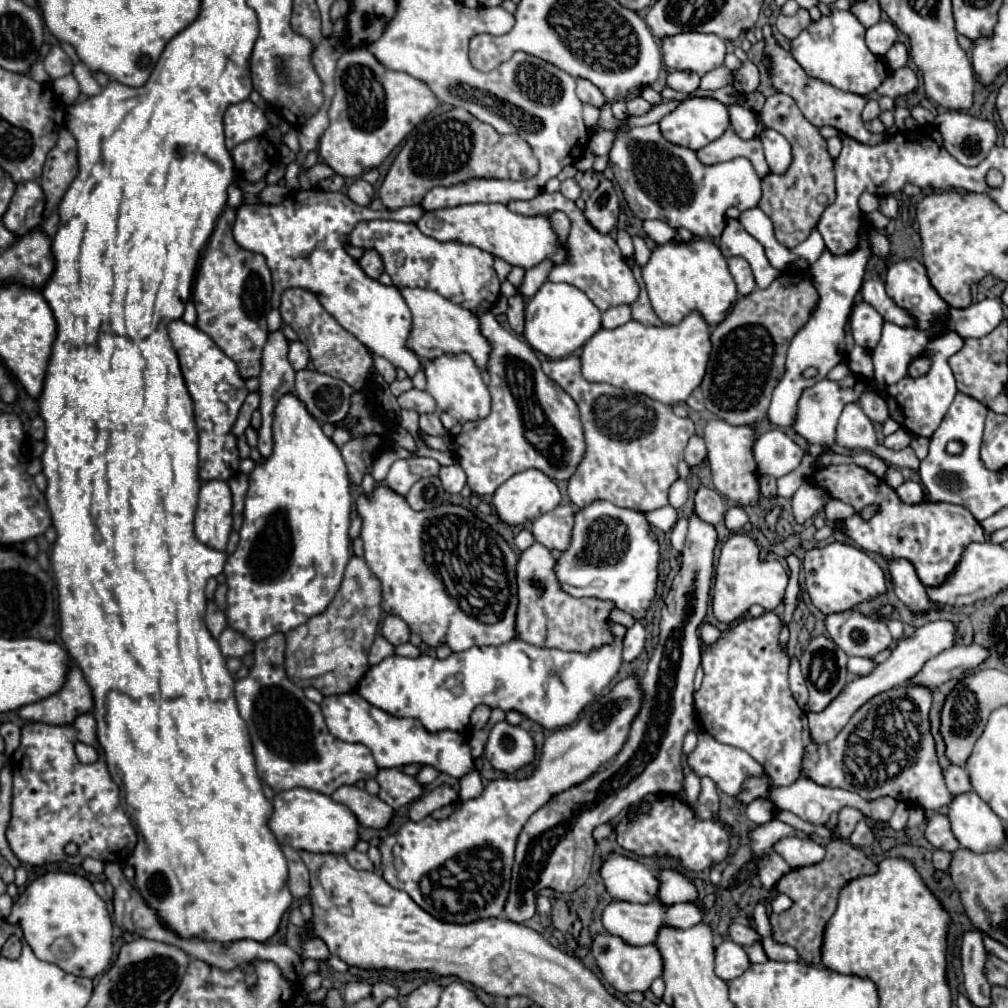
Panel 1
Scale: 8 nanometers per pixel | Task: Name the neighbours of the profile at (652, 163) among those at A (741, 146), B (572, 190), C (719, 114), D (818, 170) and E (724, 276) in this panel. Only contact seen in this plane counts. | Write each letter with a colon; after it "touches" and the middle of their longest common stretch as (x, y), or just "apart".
A: touches (728, 161)
B: apart
C: touches (673, 142)
D: touches (761, 193)
E: touches (706, 238)

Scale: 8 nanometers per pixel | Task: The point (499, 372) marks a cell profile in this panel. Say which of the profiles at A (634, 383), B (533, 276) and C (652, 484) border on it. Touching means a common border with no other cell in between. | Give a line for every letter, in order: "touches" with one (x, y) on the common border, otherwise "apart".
A: apart
B: apart
C: touches (578, 412)

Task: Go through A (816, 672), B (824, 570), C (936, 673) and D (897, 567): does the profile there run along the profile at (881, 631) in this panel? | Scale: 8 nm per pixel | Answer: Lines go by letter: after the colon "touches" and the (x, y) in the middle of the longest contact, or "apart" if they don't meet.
A: touches (837, 645)
B: touches (839, 611)
C: apart
D: apart

